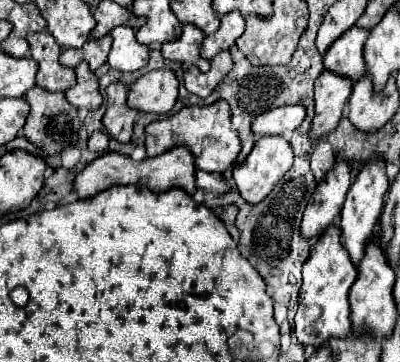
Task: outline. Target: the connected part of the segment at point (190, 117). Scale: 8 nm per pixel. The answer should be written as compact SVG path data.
M216 100L210 106L186 106L178 114L164 120L156 120L146 126L146 152L148 156L160 156L174 146L188 146L196 158L196 168L206 172L224 172L240 154L238 132L230 124L230 108L226 100Z

